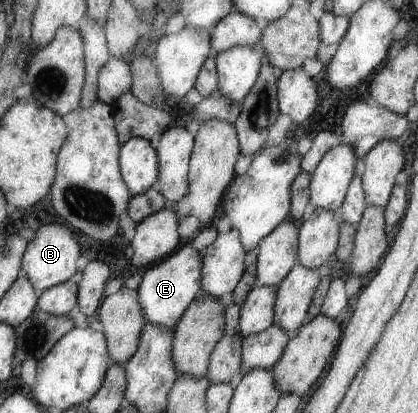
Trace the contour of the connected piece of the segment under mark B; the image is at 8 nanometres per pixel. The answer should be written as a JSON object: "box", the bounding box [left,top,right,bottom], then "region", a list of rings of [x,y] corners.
{"box":[22,224,79,289],"region":[[[45,224],[37,230],[35,238],[28,242],[23,256],[22,273],[34,287],[49,289],[53,285],[64,283],[75,274],[79,256],[79,242],[75,240],[75,234],[69,228],[65,228],[63,224]]]}

